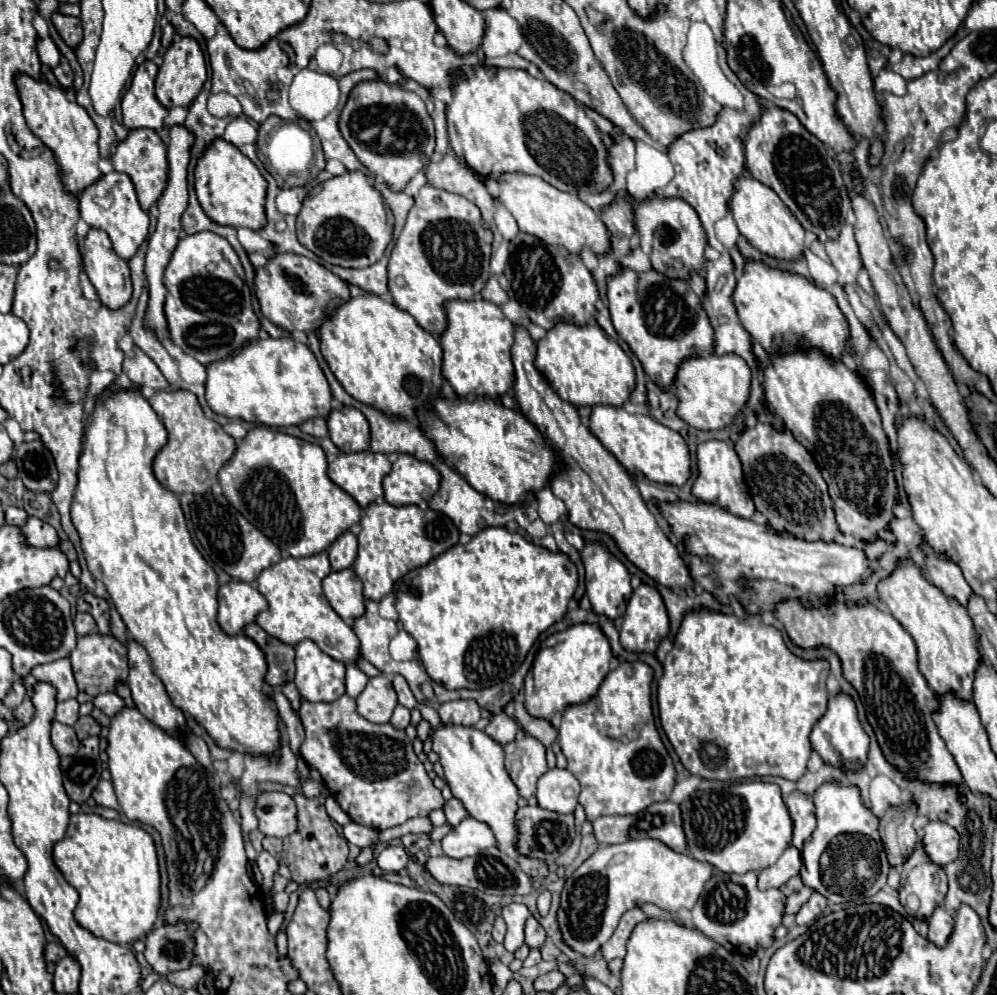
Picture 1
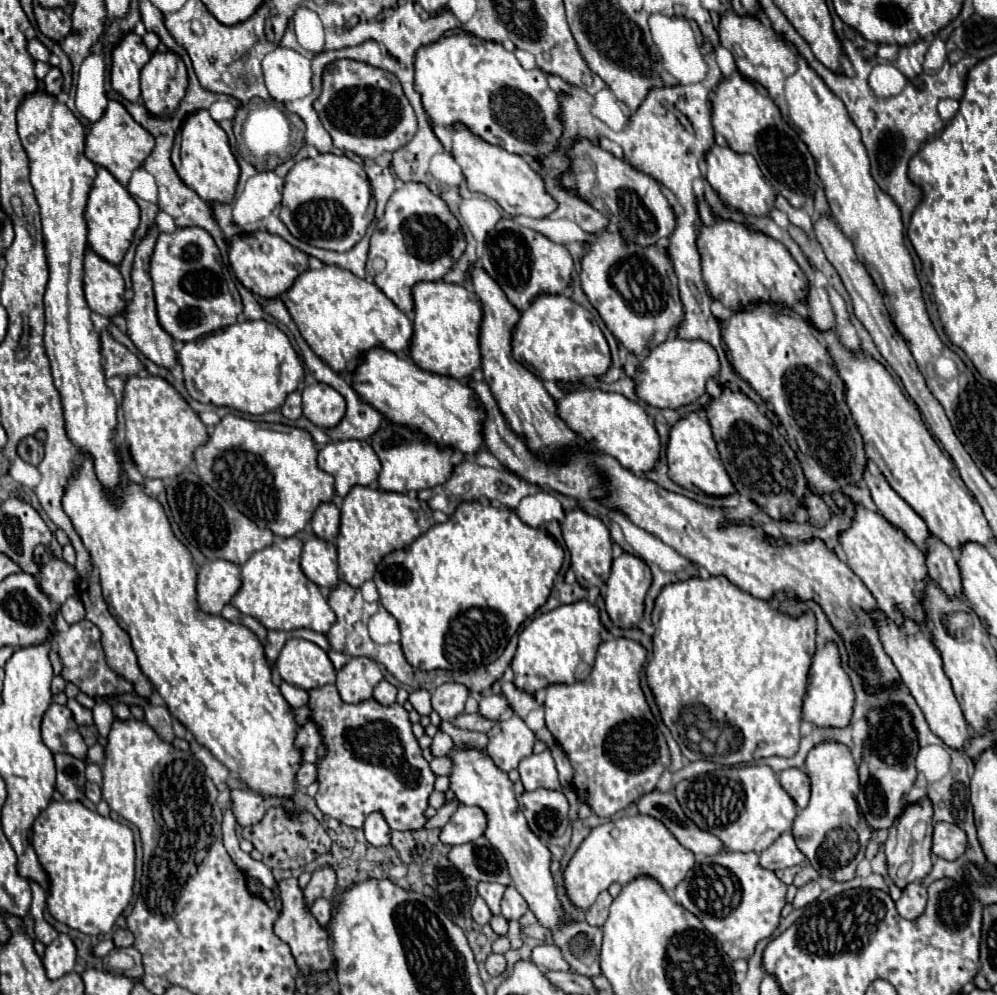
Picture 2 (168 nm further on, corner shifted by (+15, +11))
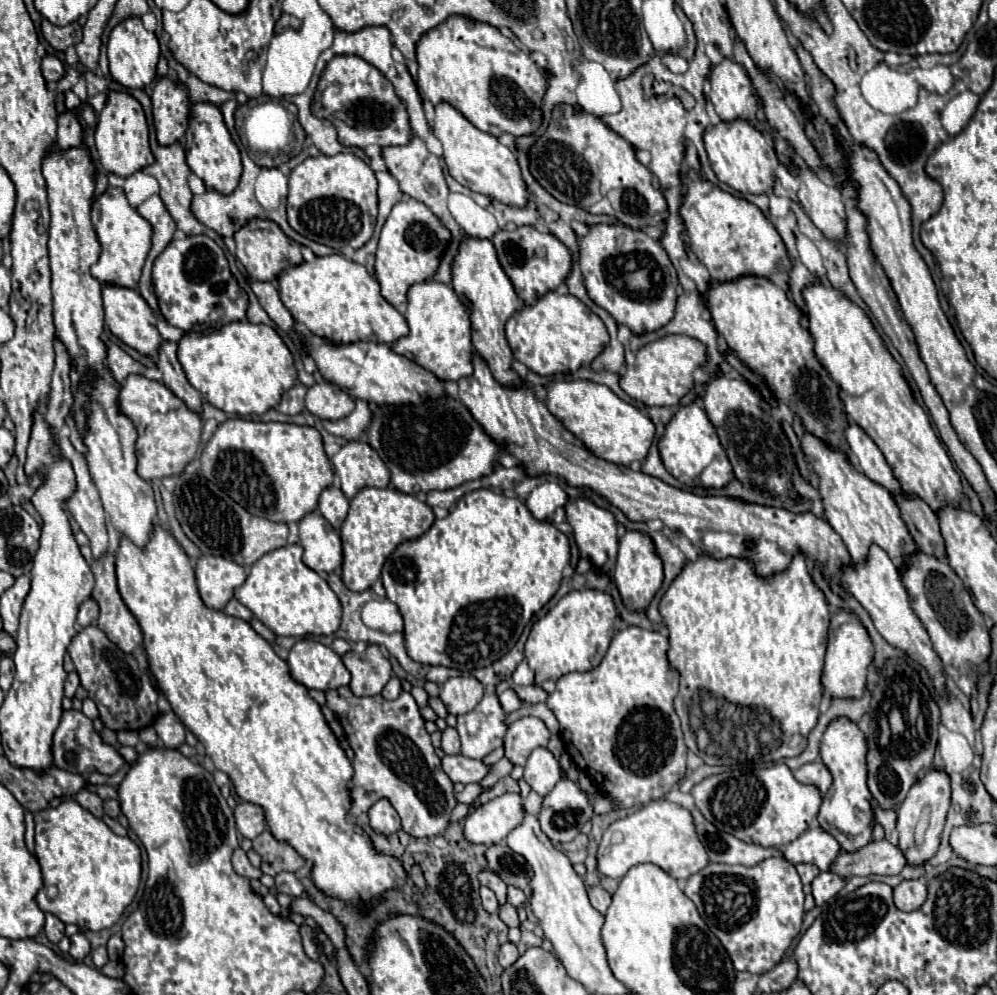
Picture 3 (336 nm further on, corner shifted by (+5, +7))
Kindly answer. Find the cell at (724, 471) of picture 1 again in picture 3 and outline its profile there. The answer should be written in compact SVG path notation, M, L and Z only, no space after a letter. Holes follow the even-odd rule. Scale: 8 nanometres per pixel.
M696 404L682 406L674 414L670 424L666 426L666 432L664 432L658 448L660 448L660 456L662 456L666 470L686 486L705 489L724 488L724 486L728 486L730 480L734 480L730 460L728 460L724 448L720 446L716 428L708 420L706 412Z

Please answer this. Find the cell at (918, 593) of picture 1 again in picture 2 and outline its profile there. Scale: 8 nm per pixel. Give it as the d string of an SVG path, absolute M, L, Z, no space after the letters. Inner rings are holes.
M856 504L852 526L838 534L840 546L846 554L848 566L860 576L866 588L876 598L878 606L900 624L904 616L914 618L918 624L924 622L922 610L922 590L926 588L924 578L928 576L928 568L924 564L924 552L900 532L894 524L890 524L880 512L872 512L862 504Z

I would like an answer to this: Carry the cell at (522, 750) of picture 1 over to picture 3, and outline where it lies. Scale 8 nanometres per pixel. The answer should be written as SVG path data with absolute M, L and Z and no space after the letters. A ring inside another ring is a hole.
M534 716L520 718L508 726L508 732L504 738L506 758L512 764L524 766L530 752L546 746L548 740L550 740L550 732L540 718L534 718Z

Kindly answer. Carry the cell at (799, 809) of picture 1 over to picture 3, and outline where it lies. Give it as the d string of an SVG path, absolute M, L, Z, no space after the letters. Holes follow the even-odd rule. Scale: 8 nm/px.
M816 760L814 764L804 764L802 768L798 768L794 772L794 778L802 784L810 784L810 786L816 786L820 790L820 794L826 794L826 790L830 788L832 784L832 776L828 772L828 768Z

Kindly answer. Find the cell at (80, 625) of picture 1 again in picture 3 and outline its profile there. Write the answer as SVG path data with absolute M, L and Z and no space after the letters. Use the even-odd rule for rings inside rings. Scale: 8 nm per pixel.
M88 598L88 600L82 602L82 606L80 606L80 612L78 612L78 626L80 626L80 628L90 626L90 624L96 622L96 618L98 618L98 604L96 604L92 598Z

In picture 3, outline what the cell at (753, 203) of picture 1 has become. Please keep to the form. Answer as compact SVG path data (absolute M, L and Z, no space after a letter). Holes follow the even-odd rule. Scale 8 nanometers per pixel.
M734 120L720 122L712 130L704 134L704 146L720 182L726 182L730 188L742 194L770 194L774 188L774 170L778 166L778 158L772 146L772 140L760 134L750 122Z

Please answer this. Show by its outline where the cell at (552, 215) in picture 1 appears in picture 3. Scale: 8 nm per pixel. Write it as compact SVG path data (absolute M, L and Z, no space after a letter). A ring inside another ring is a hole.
M446 102L436 104L436 124L432 132L444 146L444 162L448 164L450 174L462 186L470 188L472 192L480 192L492 200L498 200L502 204L514 206L514 208L528 206L530 192L522 178L518 160L510 148L502 146L494 136L478 130L456 108L452 108Z

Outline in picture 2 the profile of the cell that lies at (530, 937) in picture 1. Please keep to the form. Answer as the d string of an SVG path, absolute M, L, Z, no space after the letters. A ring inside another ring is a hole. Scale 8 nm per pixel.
M508 886L502 896L502 916L506 920L518 920L528 910L526 900L516 892L514 886Z

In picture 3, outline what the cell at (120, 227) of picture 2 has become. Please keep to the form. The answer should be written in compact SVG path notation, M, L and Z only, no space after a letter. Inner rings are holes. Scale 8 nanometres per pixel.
M108 188L106 192L98 194L92 204L92 224L96 228L98 240L100 240L100 258L94 264L92 272L100 282L118 284L126 288L136 288L138 278L146 260L146 254L150 250L150 238L152 238L152 226L146 218L142 218L136 208L130 206L126 192L122 188Z

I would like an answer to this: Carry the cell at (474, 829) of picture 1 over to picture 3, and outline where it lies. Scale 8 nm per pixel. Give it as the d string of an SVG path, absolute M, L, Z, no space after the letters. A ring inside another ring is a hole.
M504 794L466 816L464 838L472 844L500 844L522 822L520 794Z

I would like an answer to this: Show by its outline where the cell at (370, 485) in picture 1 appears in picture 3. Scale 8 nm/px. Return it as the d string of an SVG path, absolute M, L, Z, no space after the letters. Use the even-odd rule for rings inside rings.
M348 442L348 444L344 444L340 448L340 452L330 458L330 462L334 466L336 476L340 478L340 488L342 488L342 492L348 500L352 500L366 486L386 488L390 484L390 470L386 468L386 464L378 456L378 452L374 452L374 448L368 442Z

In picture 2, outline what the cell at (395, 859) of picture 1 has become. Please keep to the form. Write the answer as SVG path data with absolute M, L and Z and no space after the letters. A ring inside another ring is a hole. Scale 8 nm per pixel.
M372 812L366 816L364 820L364 834L366 840L372 846L388 846L390 844L390 826L384 820L384 816L380 816L380 812Z

